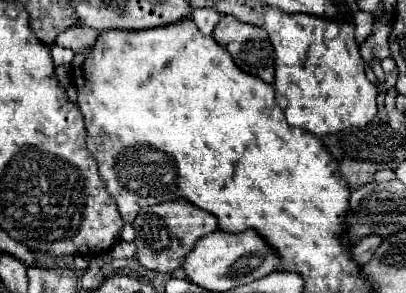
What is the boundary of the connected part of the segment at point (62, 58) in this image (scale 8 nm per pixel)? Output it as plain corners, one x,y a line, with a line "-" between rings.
52,46
50,52
52,52
52,58
54,58
54,64
56,64
56,66
58,66
58,64
70,64
70,62
74,60
74,56
76,56
72,50
62,48
62,46

